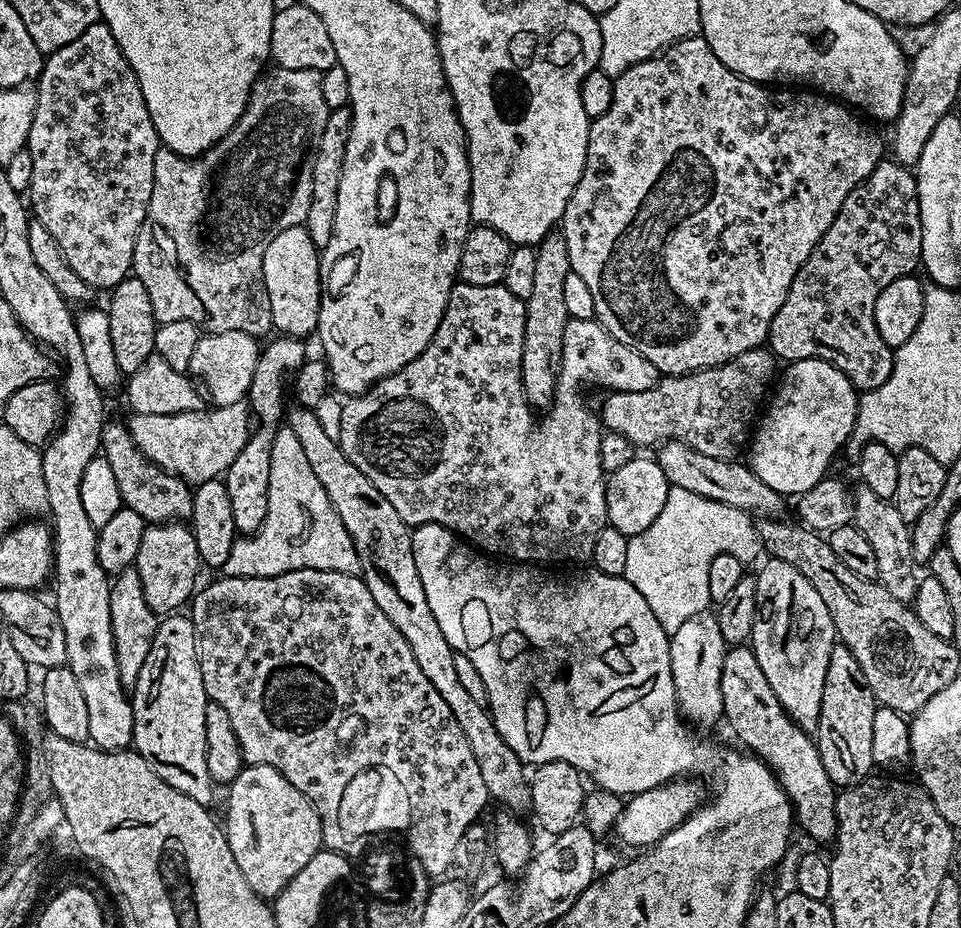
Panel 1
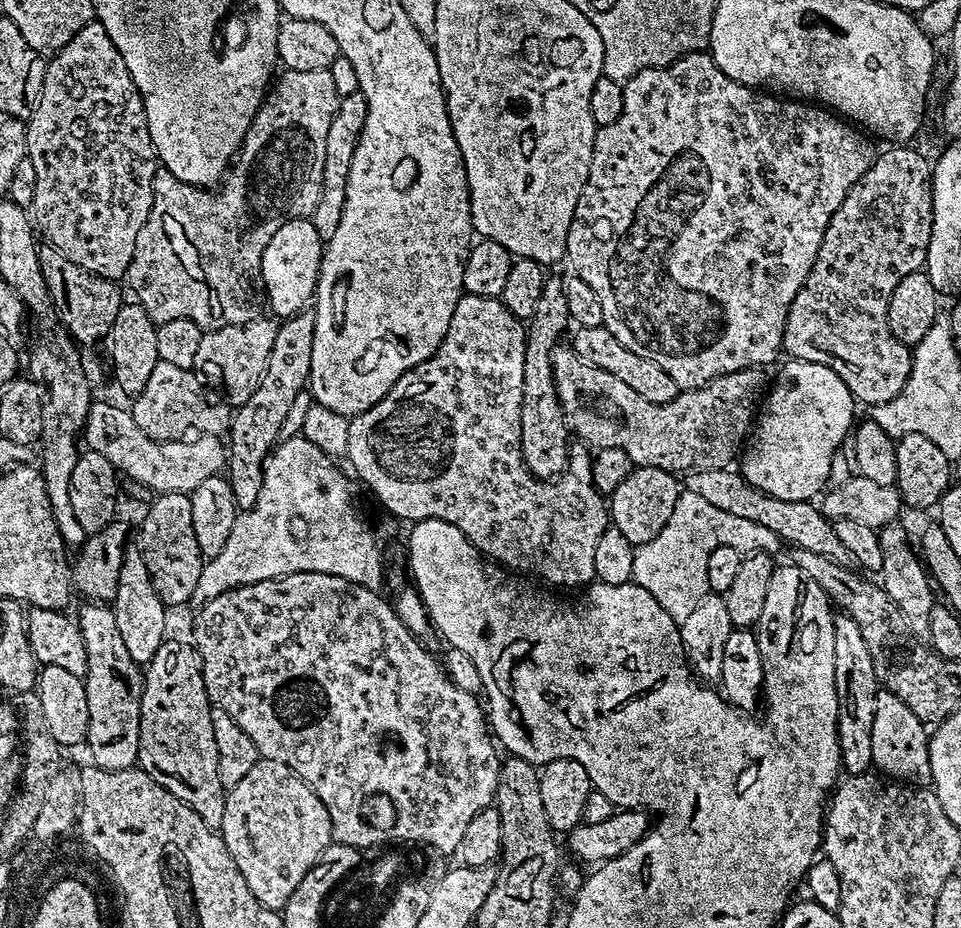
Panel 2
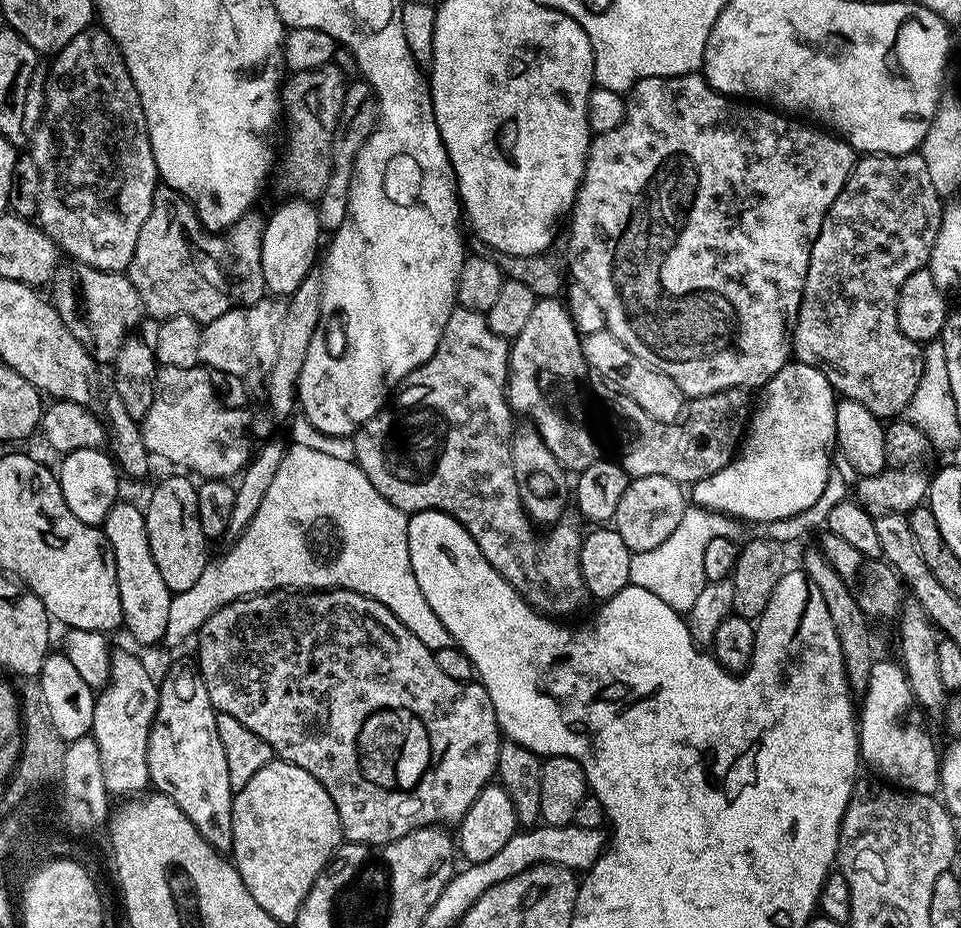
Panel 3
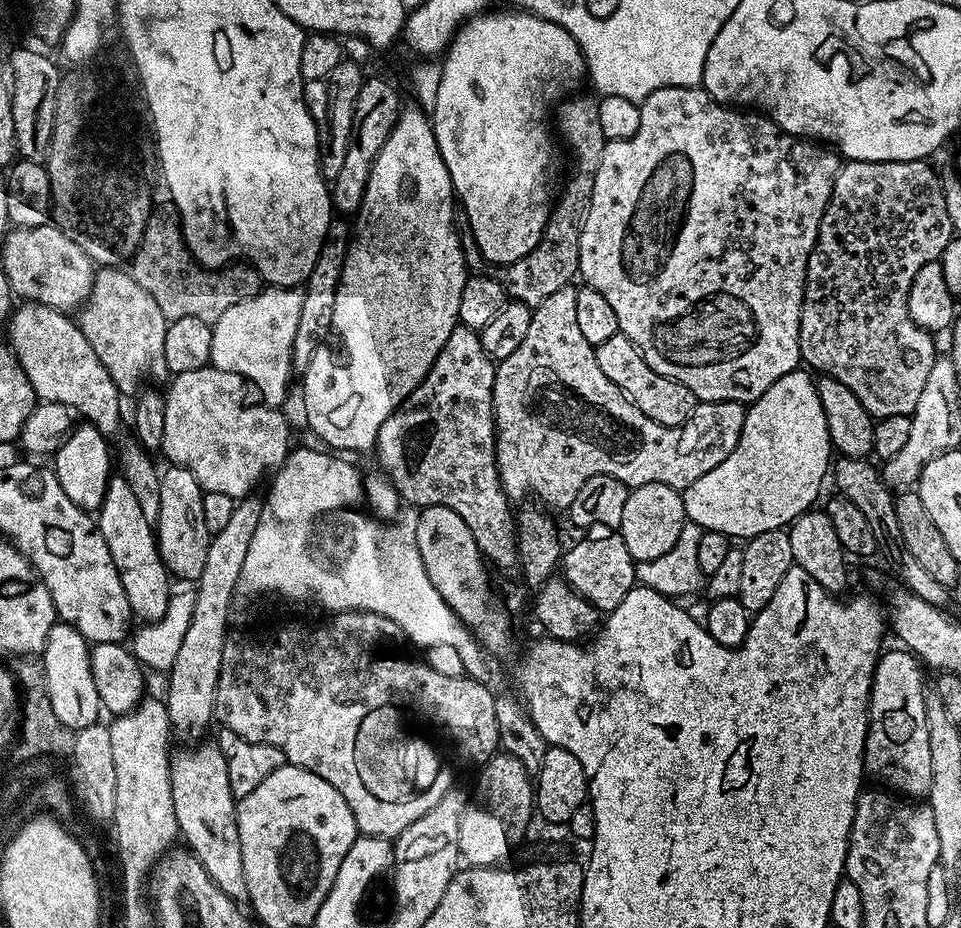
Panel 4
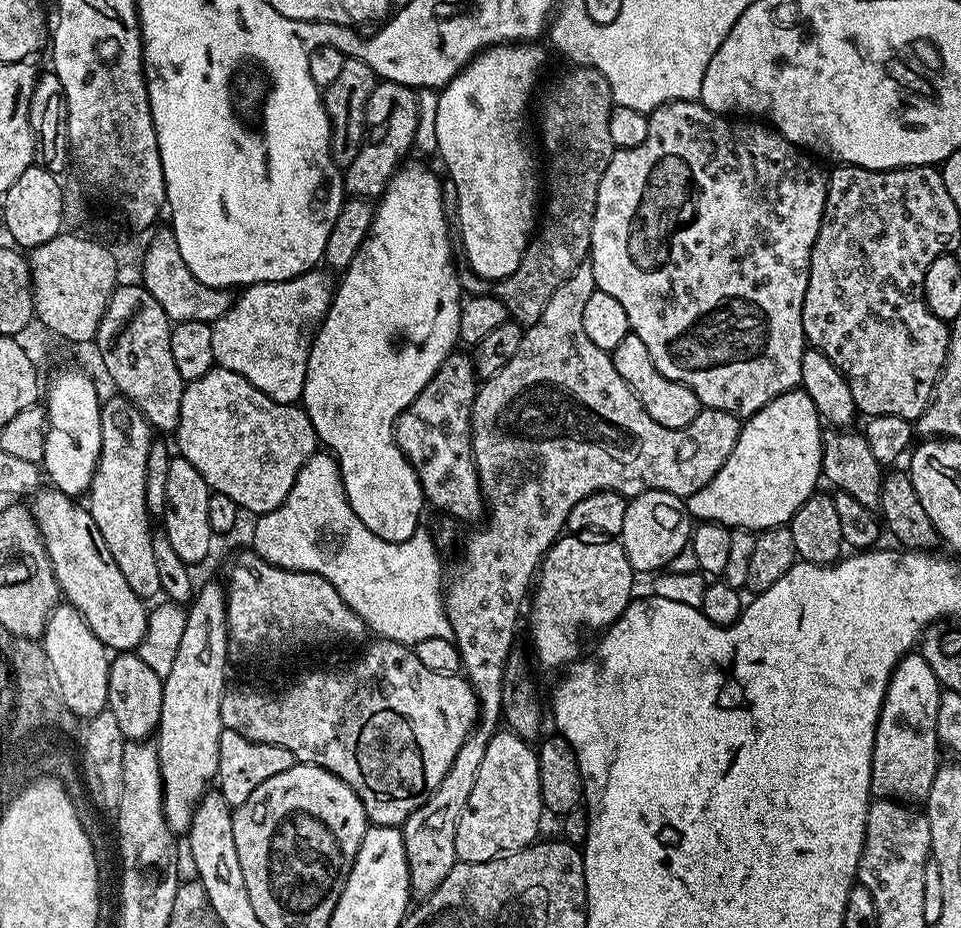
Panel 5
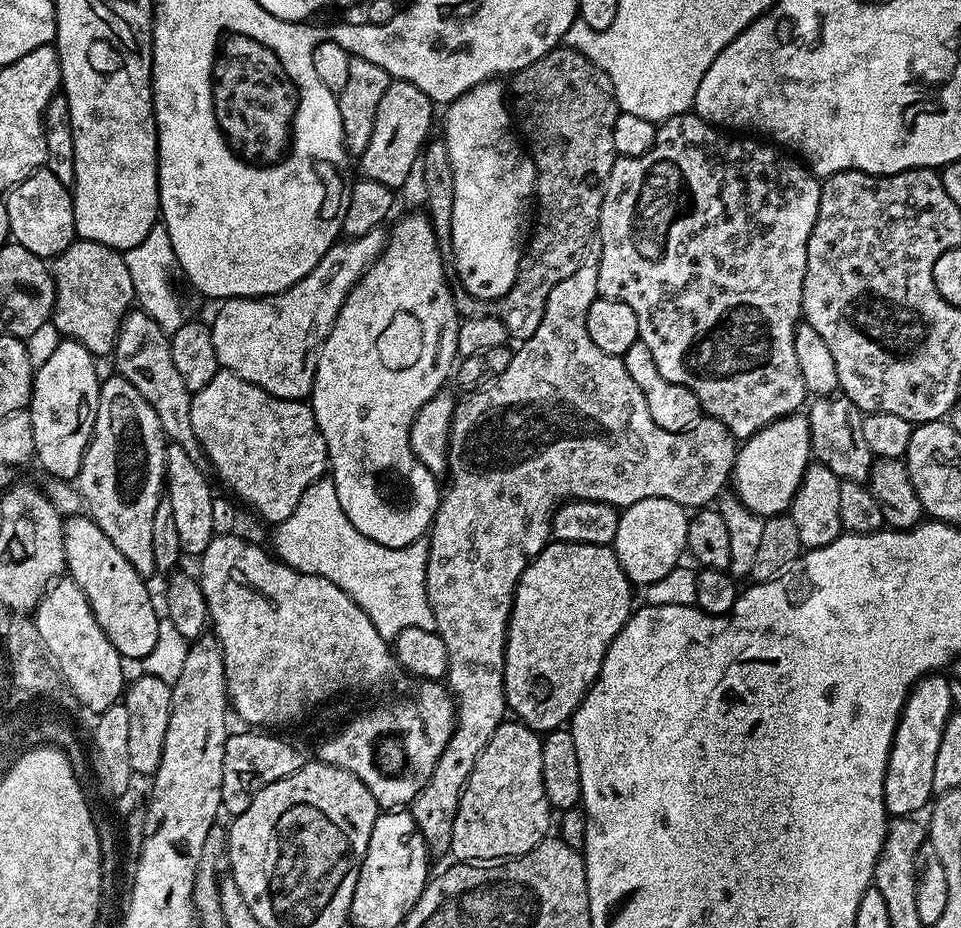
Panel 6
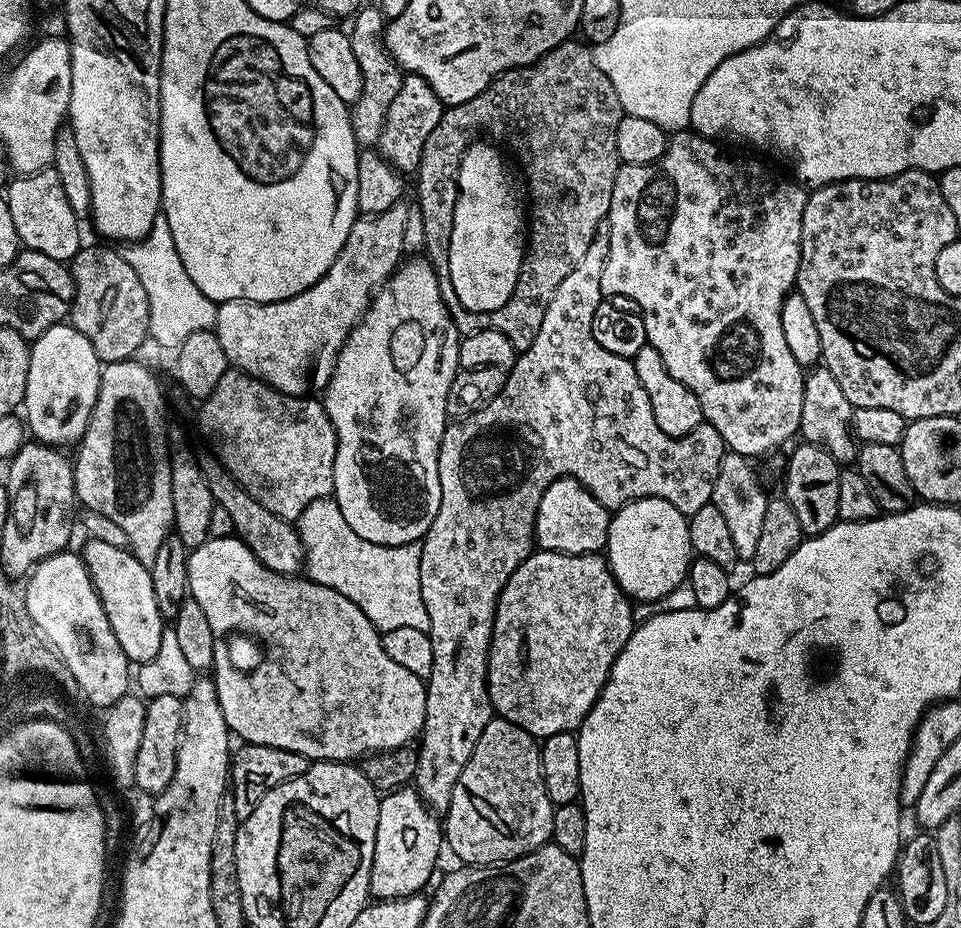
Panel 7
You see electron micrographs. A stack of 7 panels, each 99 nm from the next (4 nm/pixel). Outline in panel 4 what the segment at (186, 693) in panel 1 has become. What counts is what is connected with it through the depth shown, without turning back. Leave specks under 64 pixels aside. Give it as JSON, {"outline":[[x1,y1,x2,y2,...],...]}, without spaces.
{"outline":[[219,743,200,744,171,757,169,770,174,798,174,814,179,835,187,851,202,862,206,874,214,878,218,890,222,890,237,902,248,899,246,874,242,870,242,842,238,842,238,803,230,790,230,777,226,774,226,758]]}

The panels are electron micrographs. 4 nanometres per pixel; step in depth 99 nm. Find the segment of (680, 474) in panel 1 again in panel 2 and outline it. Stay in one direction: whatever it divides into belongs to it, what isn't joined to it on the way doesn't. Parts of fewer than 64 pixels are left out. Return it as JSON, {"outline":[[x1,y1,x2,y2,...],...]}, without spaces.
{"outline":[[728,466,715,470,693,470,683,477,682,484,687,491,699,494,704,501,718,506,718,510,726,510,726,514,735,514,738,518,746,518,749,522,758,522,774,530,785,545,810,550,810,554,822,554,822,558,830,558,839,564,849,563,848,551,842,542,838,542,838,534,834,534,832,529,833,521,823,516,815,503,774,498,747,484,739,471]]}

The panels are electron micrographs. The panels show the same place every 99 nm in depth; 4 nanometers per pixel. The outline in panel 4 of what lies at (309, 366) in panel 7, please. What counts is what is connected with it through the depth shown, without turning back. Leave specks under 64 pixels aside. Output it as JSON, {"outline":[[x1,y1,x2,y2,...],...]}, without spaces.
{"outline":[[268,286,242,302,234,302,234,306,212,324,211,367,238,374,251,387,253,384,260,391,259,399,269,408,283,405,288,396,288,383,294,377,292,351,303,297,299,287]]}

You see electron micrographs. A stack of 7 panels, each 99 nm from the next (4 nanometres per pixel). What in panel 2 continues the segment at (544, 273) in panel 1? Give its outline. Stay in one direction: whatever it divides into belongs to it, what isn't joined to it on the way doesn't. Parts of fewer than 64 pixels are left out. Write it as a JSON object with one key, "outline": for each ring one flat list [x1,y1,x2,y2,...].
{"outline":[[549,275,543,284,534,314,526,326,526,354,523,356,523,380,520,387,519,438,524,465,536,479,555,479,567,468,570,451,569,429,564,423,560,399,553,378,553,350,560,336,569,327,563,279]]}

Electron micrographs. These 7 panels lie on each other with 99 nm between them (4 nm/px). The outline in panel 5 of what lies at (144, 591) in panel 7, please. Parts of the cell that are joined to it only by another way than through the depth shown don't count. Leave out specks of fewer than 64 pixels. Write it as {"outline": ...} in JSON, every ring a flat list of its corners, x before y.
{"outline":[[44,486,31,497,30,511,44,539,61,597,74,605,78,614,82,614,82,618,86,618,90,630,94,630,94,634,104,643,105,648,116,654,139,649,146,634,149,609,145,601,141,600,138,594,134,594,134,590,130,590,126,578,122,578,122,570,118,570,110,550,106,550,106,542,102,542,102,534,97,530,87,507,73,497,62,494,57,488]]}

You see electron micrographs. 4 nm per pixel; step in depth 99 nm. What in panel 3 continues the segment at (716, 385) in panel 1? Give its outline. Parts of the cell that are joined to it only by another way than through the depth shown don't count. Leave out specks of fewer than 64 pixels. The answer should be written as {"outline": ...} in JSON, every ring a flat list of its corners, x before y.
{"outline":[[540,298,522,334,511,341,508,354,508,405,513,413,520,415,521,412,526,416,524,418,532,415,531,423,565,469,579,470,590,466,595,460,611,458,627,470,629,477,662,474,662,478,675,480,681,486,691,486,718,474,718,470,731,462,750,423,749,393,745,389,731,388,701,396,679,422,658,422,641,401,617,392,613,385,589,369,582,354,581,339,568,313,567,303,560,298]]}

